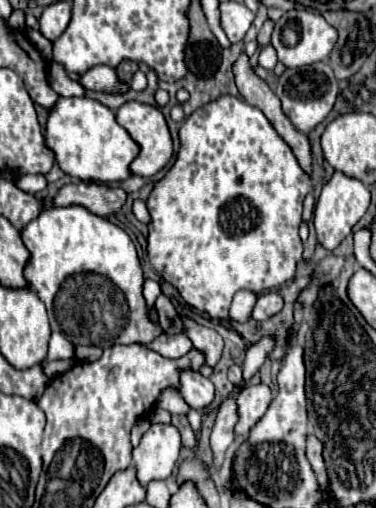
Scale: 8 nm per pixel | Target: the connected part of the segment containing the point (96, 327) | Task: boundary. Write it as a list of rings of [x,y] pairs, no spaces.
[[[81,205],[69,207],[51,207],[41,211],[37,219],[29,221],[21,229],[21,239],[29,249],[29,261],[25,265],[27,283],[39,293],[39,299],[45,303],[51,329],[61,331],[75,345],[127,345],[127,343],[151,343],[159,337],[161,327],[151,323],[149,309],[145,307],[141,289],[143,289],[143,271],[129,235],[113,225],[109,219],[97,217]]]

